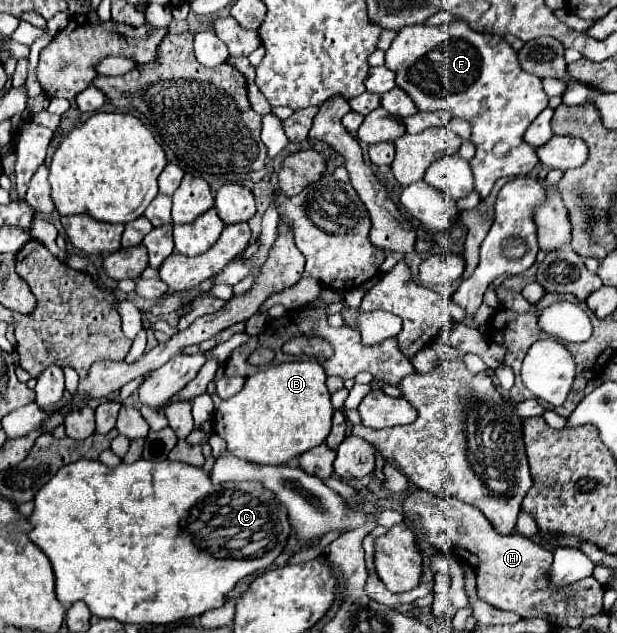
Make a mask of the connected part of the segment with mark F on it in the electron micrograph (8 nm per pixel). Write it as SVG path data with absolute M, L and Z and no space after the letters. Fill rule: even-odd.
M453 20L445 26L415 24L397 32L391 48L385 52L385 66L395 72L395 84L405 90L419 110L449 110L453 118L463 118L471 124L471 142L477 148L471 170L475 178L475 190L485 200L495 184L503 176L525 176L537 164L537 152L523 140L527 126L547 108L547 94L541 80L521 70L515 50L503 40L491 34L481 34L469 28L465 20Z

